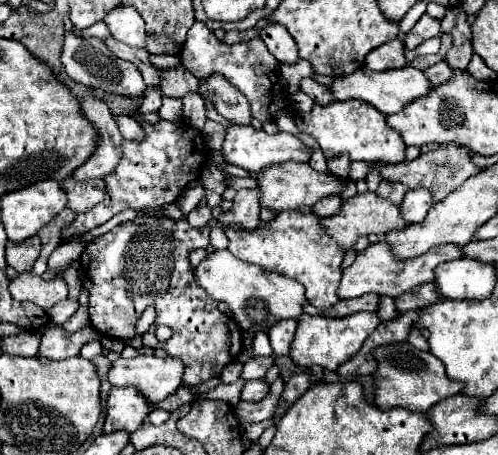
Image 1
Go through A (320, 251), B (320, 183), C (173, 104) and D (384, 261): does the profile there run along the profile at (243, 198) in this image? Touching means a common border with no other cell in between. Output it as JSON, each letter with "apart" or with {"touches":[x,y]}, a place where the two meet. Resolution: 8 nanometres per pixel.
{"A":{"touches":[253,228]},"B":{"touches":[259,196]},"C":"apart","D":"apart"}

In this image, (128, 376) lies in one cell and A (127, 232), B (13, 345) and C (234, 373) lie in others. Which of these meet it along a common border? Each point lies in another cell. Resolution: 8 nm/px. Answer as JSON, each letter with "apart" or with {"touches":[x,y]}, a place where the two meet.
{"A":{"touches":[182,363]},"B":"apart","C":"apart"}

